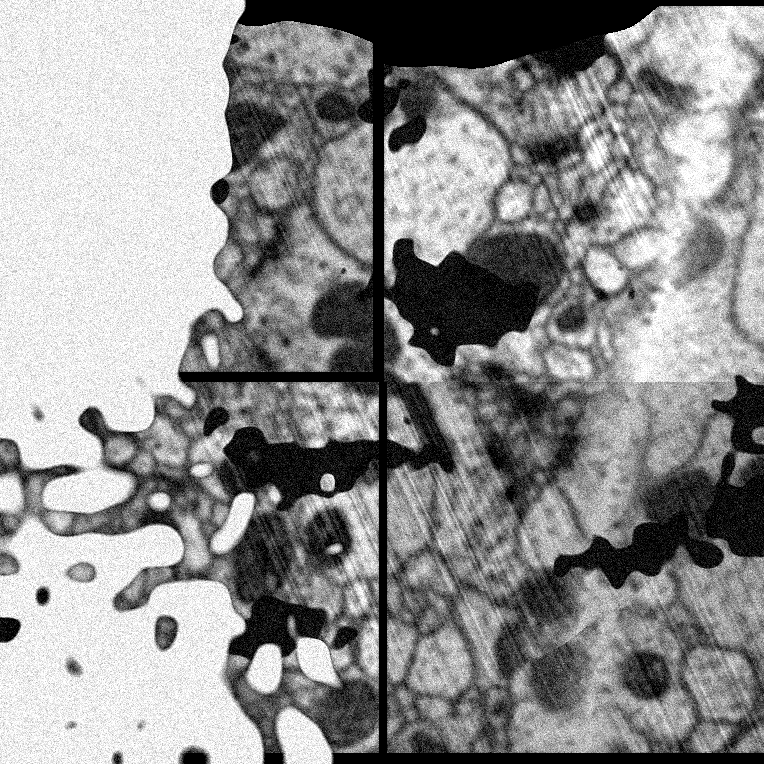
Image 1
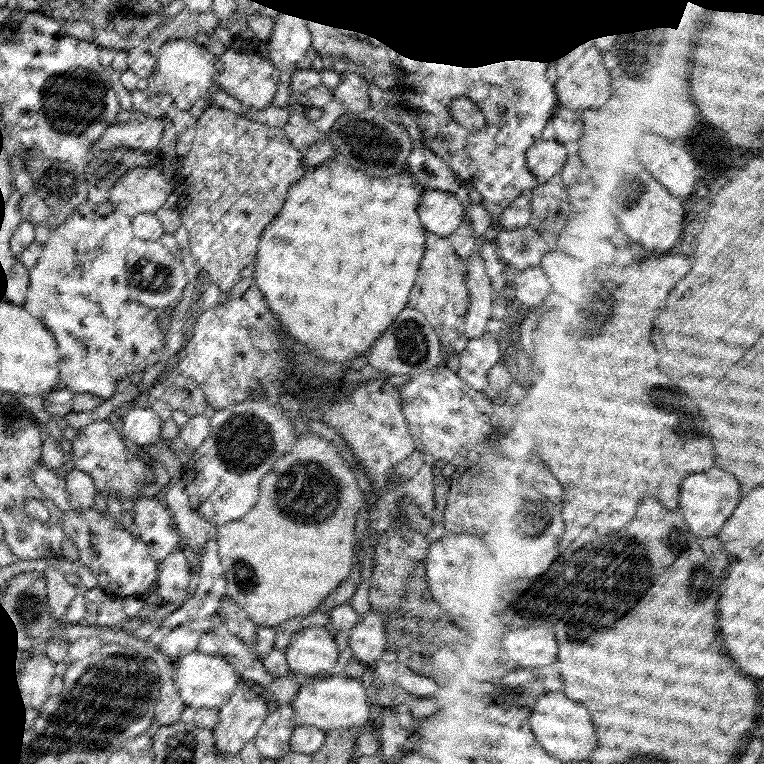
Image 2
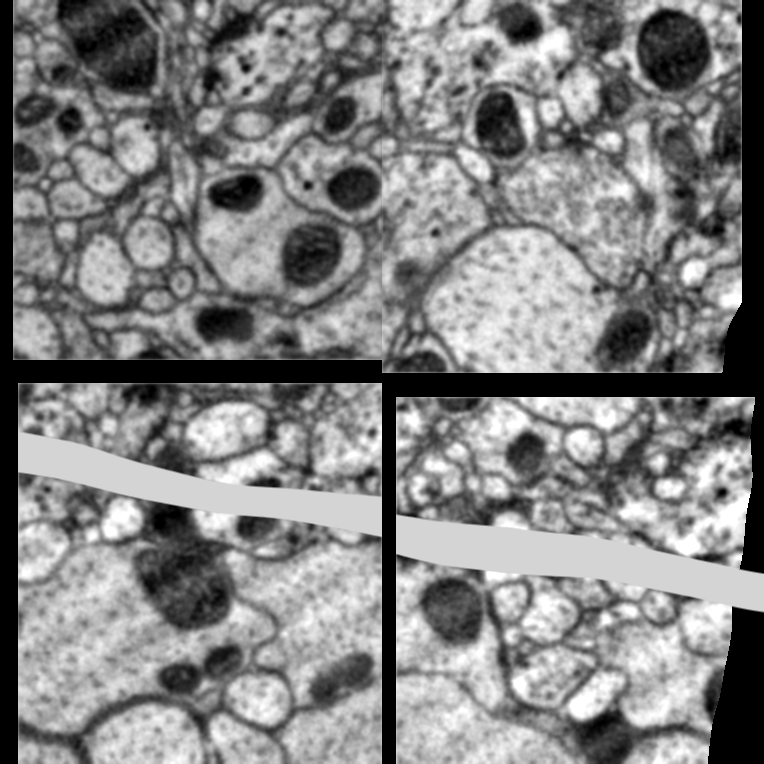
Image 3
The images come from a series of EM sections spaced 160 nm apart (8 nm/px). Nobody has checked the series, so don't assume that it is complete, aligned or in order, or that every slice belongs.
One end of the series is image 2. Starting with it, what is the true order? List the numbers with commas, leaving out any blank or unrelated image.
2, 3, 1

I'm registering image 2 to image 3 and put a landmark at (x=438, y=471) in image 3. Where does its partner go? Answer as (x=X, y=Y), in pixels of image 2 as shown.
(x=492, y=354)

